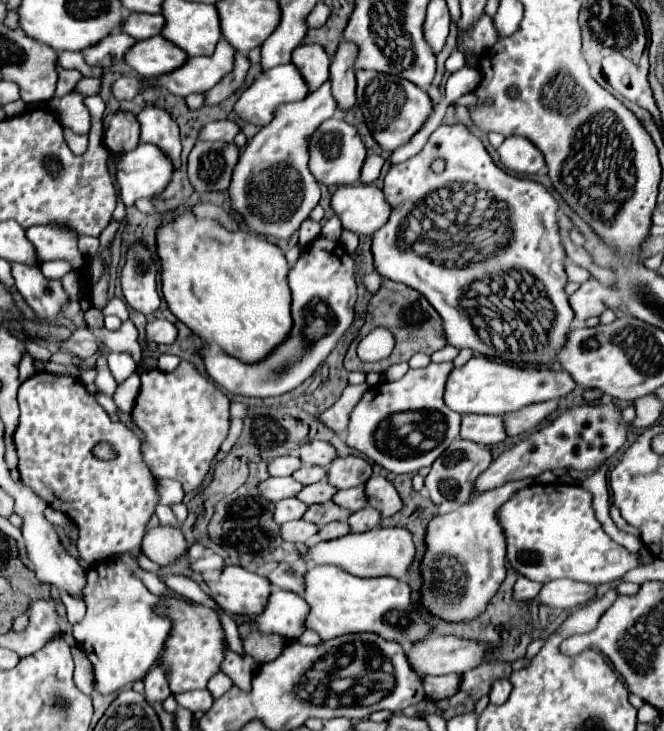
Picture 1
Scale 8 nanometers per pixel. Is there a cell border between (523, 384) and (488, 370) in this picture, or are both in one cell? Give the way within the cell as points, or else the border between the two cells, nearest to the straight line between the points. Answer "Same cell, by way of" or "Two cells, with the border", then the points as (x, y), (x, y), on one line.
Same cell, by way of (508, 375)

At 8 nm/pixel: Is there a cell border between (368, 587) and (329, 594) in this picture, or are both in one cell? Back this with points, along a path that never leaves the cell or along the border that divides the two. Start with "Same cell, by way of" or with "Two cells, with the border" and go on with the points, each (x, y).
Same cell, by way of (348, 590)

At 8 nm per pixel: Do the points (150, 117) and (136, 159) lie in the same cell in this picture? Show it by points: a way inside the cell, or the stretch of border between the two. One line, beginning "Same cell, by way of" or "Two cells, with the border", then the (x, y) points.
Two cells, with the border (140, 143), (149, 143), (158, 146), (159, 150), (162, 150), (163, 154), (166, 154), (167, 158), (171, 159), (175, 172)

